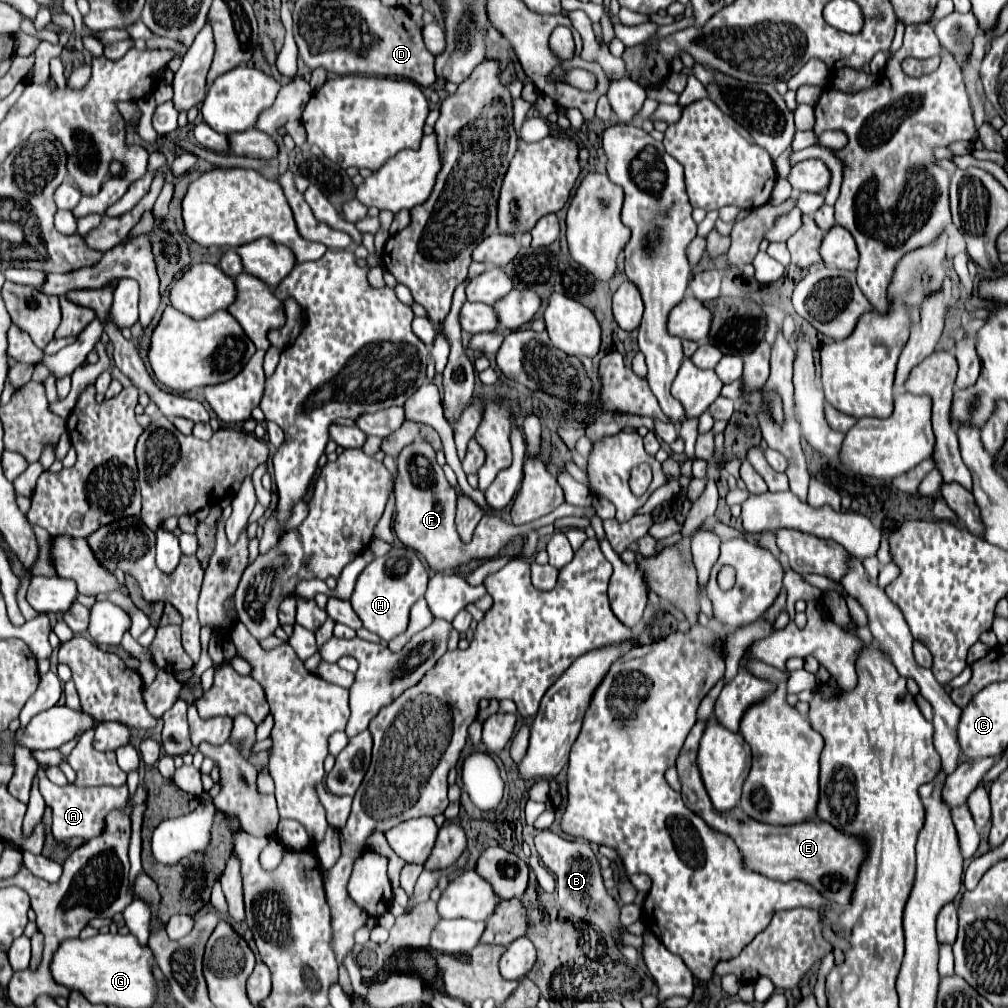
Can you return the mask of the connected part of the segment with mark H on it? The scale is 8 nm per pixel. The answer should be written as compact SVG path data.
M392 547L384 557L374 559L358 575L350 603L368 631L376 633L384 641L392 641L394 637L406 631L410 607L420 597L424 597L426 585L428 585L428 573L416 551L406 547Z

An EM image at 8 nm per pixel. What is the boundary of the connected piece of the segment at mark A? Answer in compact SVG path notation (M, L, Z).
M39 768L37 771L39 778L39 791L44 797L44 801L52 807L52 835L58 841L70 839L70 837L80 837L84 841L90 841L102 833L106 827L106 815L114 809L126 809L128 805L128 787L122 785L120 789L112 787L98 787L98 789L78 789L74 785L58 786L50 783L46 779L45 771Z

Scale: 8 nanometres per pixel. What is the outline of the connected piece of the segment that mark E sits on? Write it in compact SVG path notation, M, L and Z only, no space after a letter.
M724 677L714 685L714 689L704 697L700 709L698 709L698 719L696 725L692 727L676 769L680 775L680 783L682 783L682 799L684 803L698 813L712 829L730 835L738 849L744 855L746 867L752 871L760 871L762 875L770 877L770 879L778 879L778 881L790 881L790 879L800 879L808 885L812 885L814 889L818 889L826 899L838 903L840 907L850 907L850 897L854 893L854 885L858 881L858 869L862 867L862 861L866 861L866 853L868 853L868 843L862 837L854 837L848 833L842 833L840 829L832 827L826 821L806 821L800 825L790 825L790 827L774 827L774 825L764 825L758 823L754 819L750 819L748 815L742 813L742 809L732 809L732 811L716 811L706 787L702 785L702 775L698 773L698 765L696 765L696 755L698 755L698 741L702 739L702 733L706 731L708 725L708 717L712 717L712 709L714 703L720 695L724 687Z

